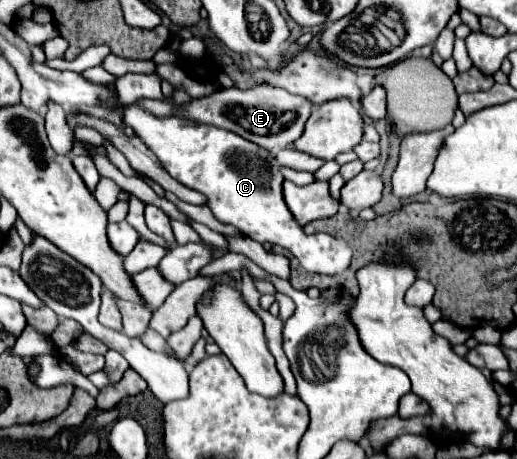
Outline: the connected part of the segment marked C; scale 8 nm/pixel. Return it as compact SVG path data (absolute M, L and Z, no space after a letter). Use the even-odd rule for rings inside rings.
M137 103L119 109L123 125L129 125L135 131L135 135L157 155L173 179L209 197L209 209L219 221L235 225L259 243L269 241L289 249L311 273L337 275L349 267L351 249L343 239L329 235L323 235L321 239L319 235L305 237L303 227L293 219L283 201L281 165L273 153L213 125L193 123L191 119L181 119L177 115L157 119L143 107L137 107Z

